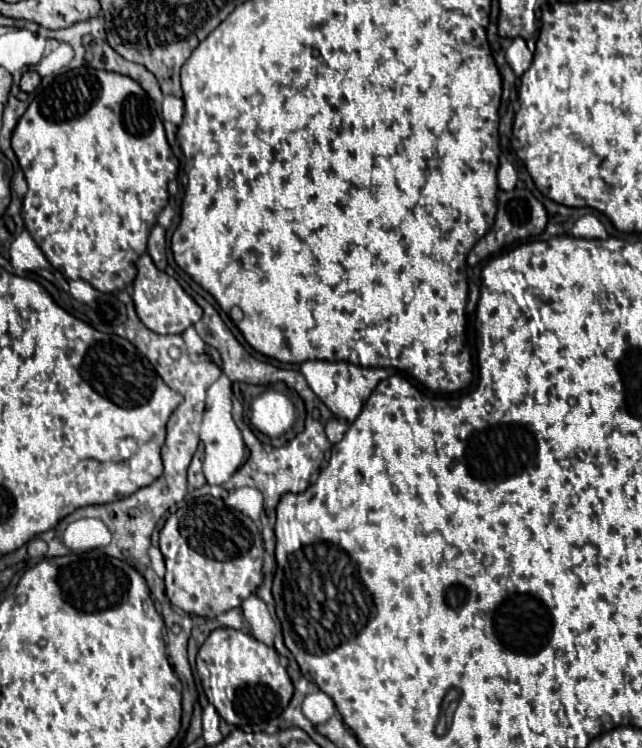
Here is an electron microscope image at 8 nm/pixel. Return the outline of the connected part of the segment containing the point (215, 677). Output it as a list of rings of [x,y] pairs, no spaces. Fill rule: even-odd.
[[[216,628],[206,642],[202,644],[202,648],[198,650],[196,656],[196,668],[202,680],[202,688],[204,694],[208,696],[208,702],[218,710],[218,714],[234,726],[252,726],[252,724],[264,724],[270,722],[272,718],[280,716],[284,712],[284,708],[288,706],[290,698],[292,698],[292,682],[286,674],[286,668],[280,664],[278,652],[270,646],[264,646],[262,642],[256,642],[256,638],[252,638],[250,634],[242,632],[242,630],[234,630],[234,628]]]

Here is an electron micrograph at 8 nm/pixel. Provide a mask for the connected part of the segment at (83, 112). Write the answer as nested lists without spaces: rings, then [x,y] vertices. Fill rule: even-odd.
[[[82,66],[76,70],[62,72],[62,74],[54,76],[52,82],[48,82],[46,86],[42,86],[38,90],[38,94],[30,102],[28,110],[24,112],[24,116],[18,120],[18,124],[12,132],[12,150],[18,156],[18,162],[24,170],[26,182],[28,182],[28,192],[22,200],[24,224],[26,224],[26,230],[30,232],[30,236],[34,238],[34,242],[44,252],[46,260],[58,272],[62,272],[66,278],[86,280],[90,286],[94,286],[100,292],[116,292],[116,290],[122,290],[124,286],[128,286],[136,278],[134,262],[146,252],[146,242],[148,242],[150,230],[154,228],[156,218],[162,212],[162,208],[168,204],[168,182],[176,176],[176,170],[178,170],[178,160],[172,154],[170,146],[166,146],[166,134],[164,134],[162,120],[158,118],[154,102],[148,98],[148,94],[142,90],[142,86],[128,76],[122,76],[116,72],[106,72],[106,70],[96,70],[92,66]]]

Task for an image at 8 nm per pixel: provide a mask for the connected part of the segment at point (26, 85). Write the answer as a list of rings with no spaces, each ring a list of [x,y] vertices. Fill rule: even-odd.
[[[28,70],[28,72],[24,72],[24,74],[22,74],[22,80],[20,80],[20,90],[24,90],[24,92],[32,92],[38,84],[40,84],[40,76],[38,76],[36,72]]]

